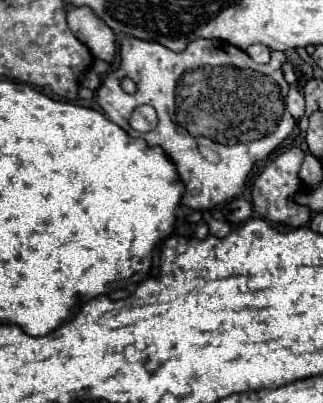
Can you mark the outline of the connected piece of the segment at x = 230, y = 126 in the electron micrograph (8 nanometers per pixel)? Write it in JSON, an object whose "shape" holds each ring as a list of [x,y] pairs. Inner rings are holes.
{"shape":[[[127,37],[121,43],[121,65],[117,71],[111,71],[107,75],[101,89],[97,91],[97,101],[103,113],[129,135],[135,135],[135,131],[127,123],[131,111],[143,103],[151,105],[157,111],[159,123],[153,131],[143,133],[141,137],[151,147],[159,145],[165,155],[175,163],[179,179],[185,185],[181,203],[197,211],[207,211],[241,195],[253,165],[265,159],[283,139],[291,135],[293,117],[285,109],[285,99],[289,95],[289,83],[285,81],[283,73],[285,61],[287,55],[283,51],[273,51],[271,61],[267,65],[259,65],[245,51],[217,39],[193,39],[181,53],[177,53],[155,41]],[[123,77],[135,81],[137,93],[123,93]]]}

